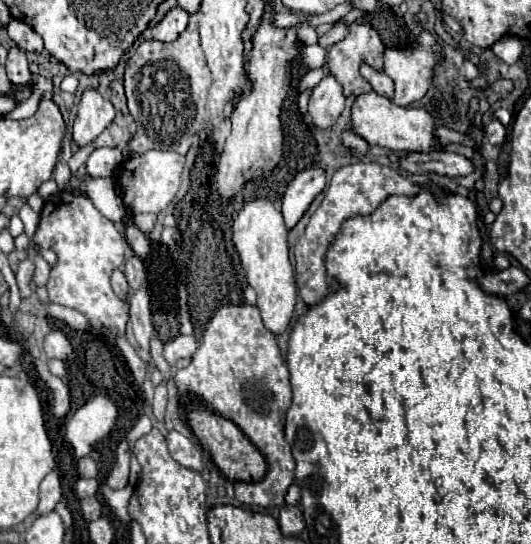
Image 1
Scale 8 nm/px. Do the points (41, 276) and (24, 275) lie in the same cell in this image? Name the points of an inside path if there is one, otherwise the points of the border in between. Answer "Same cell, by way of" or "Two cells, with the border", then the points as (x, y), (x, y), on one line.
Two cells, with the border (25, 257), (28, 260), (30, 260), (30, 262), (32, 262), (32, 264), (34, 264), (35, 266), (35, 270), (33, 273), (33, 286)

